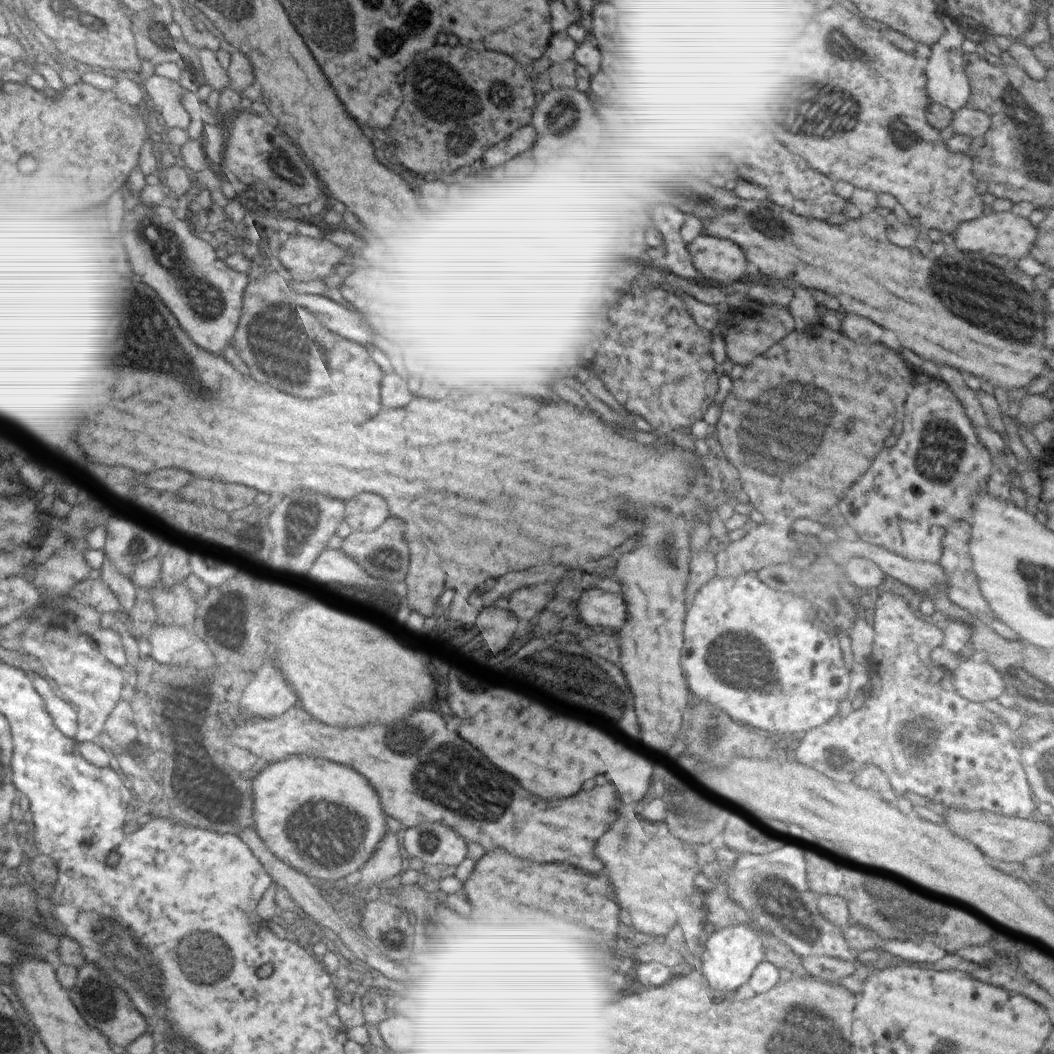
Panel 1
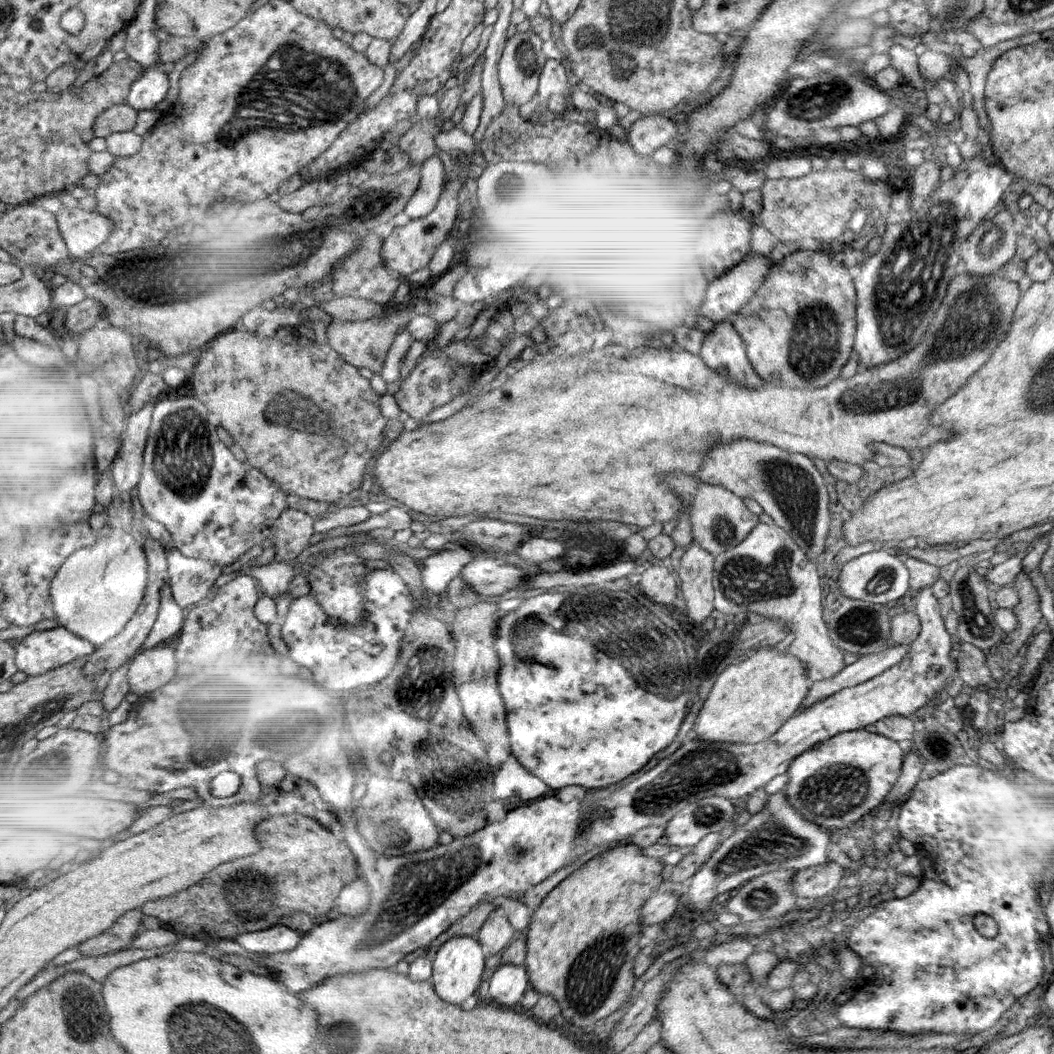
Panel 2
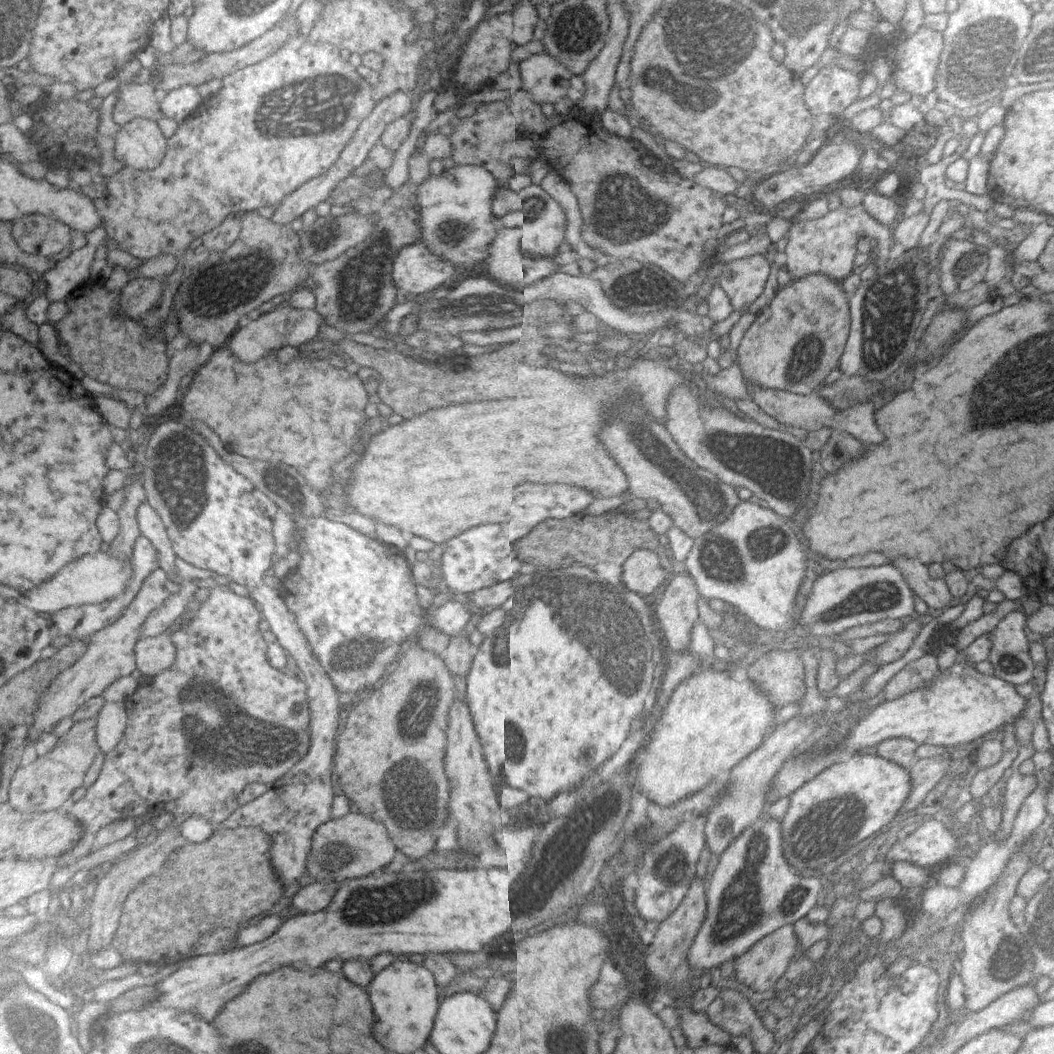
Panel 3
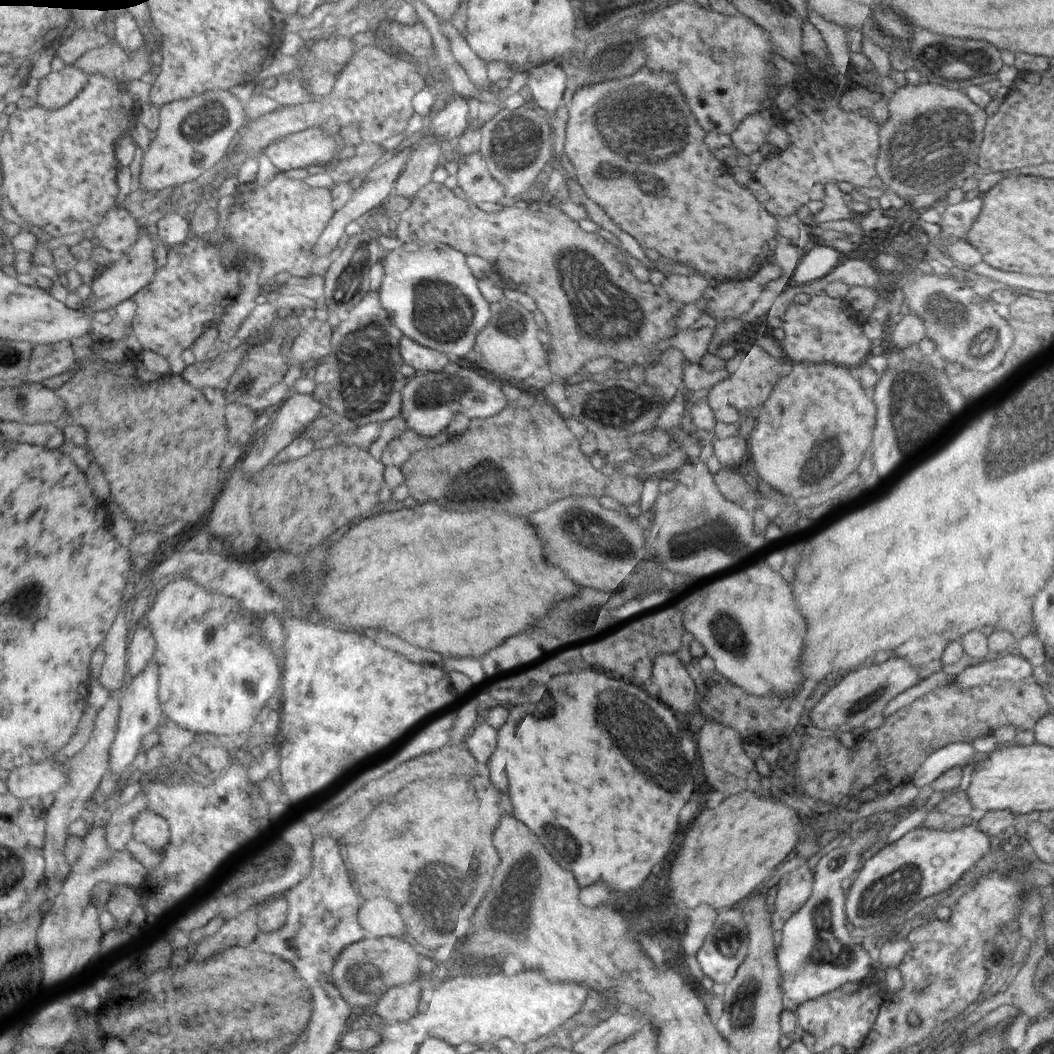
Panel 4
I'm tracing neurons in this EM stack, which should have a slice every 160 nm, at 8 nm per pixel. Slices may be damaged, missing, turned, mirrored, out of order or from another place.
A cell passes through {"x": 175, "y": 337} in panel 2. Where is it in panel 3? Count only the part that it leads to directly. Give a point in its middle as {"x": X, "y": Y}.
{"x": 213, "y": 301}

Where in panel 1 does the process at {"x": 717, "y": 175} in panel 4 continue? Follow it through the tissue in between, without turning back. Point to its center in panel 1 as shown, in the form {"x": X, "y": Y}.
{"x": 457, "y": 104}

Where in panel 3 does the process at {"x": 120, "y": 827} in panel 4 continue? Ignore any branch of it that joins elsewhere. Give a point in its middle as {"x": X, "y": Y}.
{"x": 173, "y": 610}

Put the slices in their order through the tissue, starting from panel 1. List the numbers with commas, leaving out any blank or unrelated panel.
1, 2, 3, 4

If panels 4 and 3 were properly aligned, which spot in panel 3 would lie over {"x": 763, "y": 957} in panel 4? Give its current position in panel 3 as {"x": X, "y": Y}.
{"x": 697, "y": 890}

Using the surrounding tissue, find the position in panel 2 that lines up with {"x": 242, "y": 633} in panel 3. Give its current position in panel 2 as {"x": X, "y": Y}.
{"x": 236, "y": 628}

